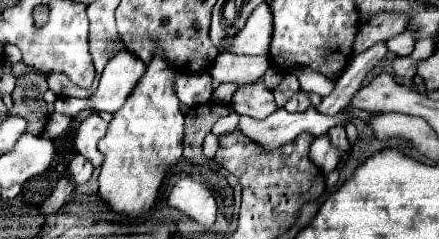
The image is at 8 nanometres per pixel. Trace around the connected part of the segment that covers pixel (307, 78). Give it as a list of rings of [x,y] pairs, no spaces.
[[[296,68],[296,70],[292,70],[292,74],[298,76],[304,92],[316,92],[322,98],[328,96],[336,84],[336,82],[328,80],[326,76],[322,76],[320,72],[314,72],[310,68]]]

